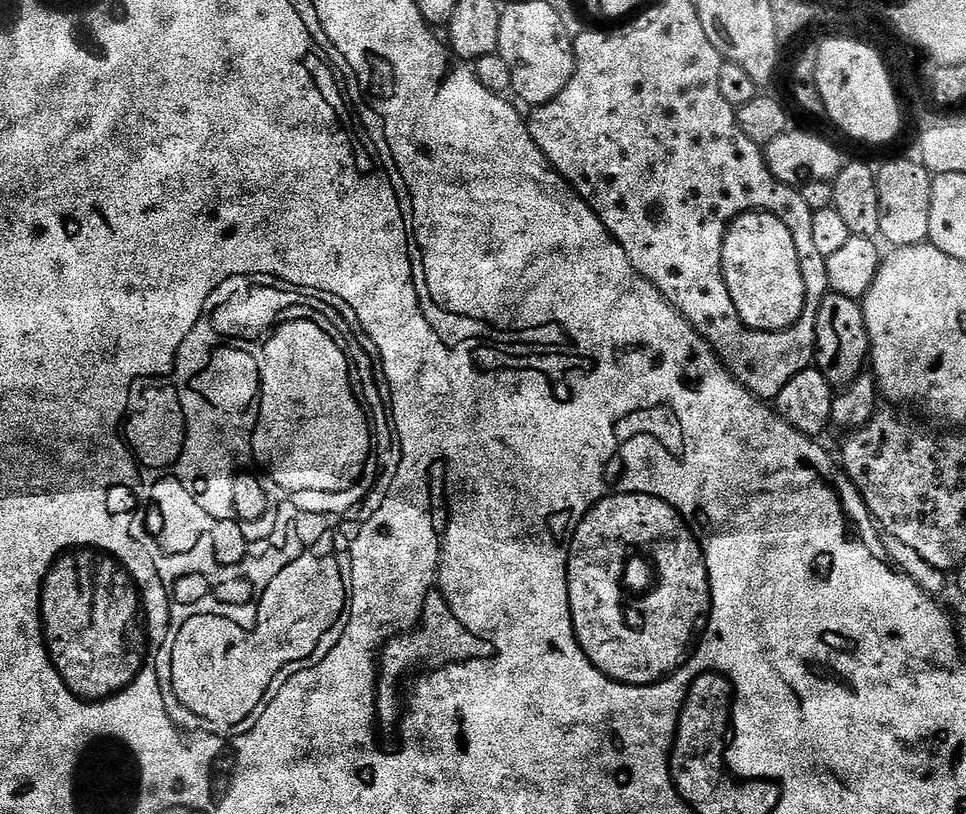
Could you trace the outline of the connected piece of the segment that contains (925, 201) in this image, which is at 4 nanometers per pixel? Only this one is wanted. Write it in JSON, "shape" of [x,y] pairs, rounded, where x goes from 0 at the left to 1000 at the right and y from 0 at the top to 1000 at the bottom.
{"shape":[[[951,195],[919,197],[907,211],[909,229],[909,273],[911,290],[920,295],[923,305],[955,300],[963,283],[963,243],[966,217]]]}

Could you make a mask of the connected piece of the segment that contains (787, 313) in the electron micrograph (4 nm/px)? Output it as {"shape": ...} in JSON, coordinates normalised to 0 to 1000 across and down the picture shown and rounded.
{"shape":[[[770,260],[755,275],[747,305],[753,359],[771,402],[783,408],[808,408],[829,388],[834,349],[825,302],[817,279],[796,260]]]}

